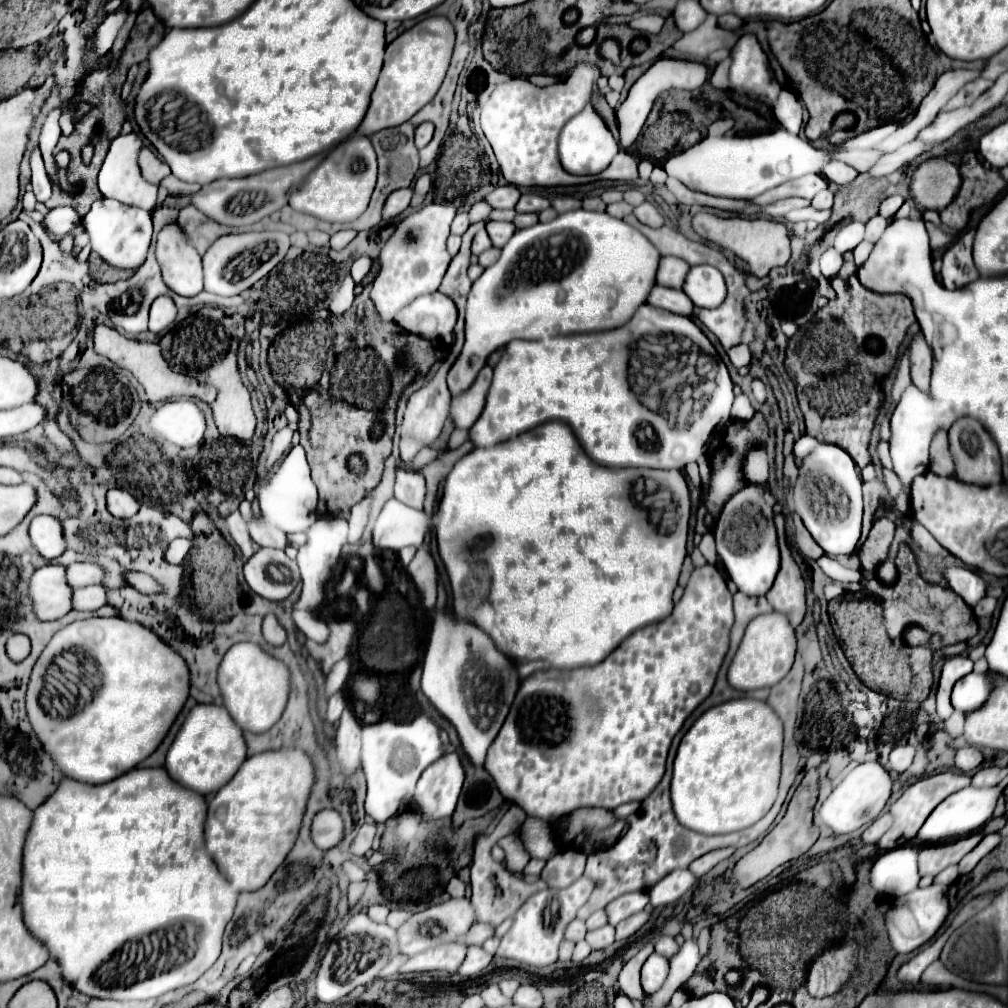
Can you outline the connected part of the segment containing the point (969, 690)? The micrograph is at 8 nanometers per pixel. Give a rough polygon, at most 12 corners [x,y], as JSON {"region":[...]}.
{"region":[[970,672],[952,690],[964,714],[980,708],[994,688],[990,672]]}

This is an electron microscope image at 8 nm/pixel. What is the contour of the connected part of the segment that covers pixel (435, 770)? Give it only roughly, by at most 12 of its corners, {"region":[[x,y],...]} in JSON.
{"region":[[456,752],[432,762],[414,800],[424,818],[452,816],[464,782]]}

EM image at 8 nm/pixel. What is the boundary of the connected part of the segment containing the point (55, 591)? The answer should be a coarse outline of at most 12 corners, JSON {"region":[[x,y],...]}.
{"region":[[66,566],[32,574],[30,598],[40,620],[72,610]]}

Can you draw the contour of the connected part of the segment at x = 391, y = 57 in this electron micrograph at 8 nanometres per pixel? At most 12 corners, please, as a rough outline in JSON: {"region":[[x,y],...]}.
{"region":[[430,16],[388,48],[352,136],[410,120],[438,92],[454,26]]}

